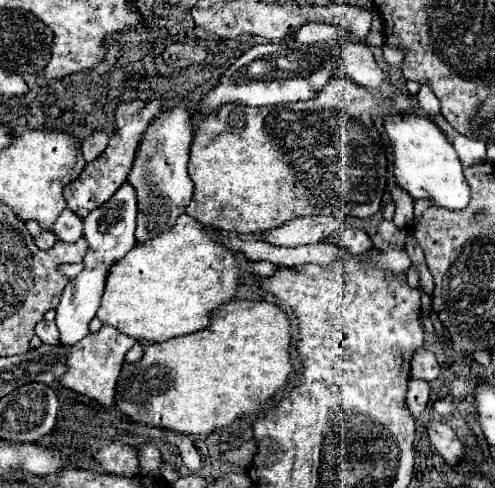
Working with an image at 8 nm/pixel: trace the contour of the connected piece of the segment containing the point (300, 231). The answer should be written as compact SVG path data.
M302 216L302 218L292 218L288 224L282 224L280 228L264 232L262 240L272 246L296 248L304 244L316 244L322 238L340 230L342 222L334 216Z

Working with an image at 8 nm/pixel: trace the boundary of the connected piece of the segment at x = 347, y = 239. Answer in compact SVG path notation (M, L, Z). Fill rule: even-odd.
M344 228L342 234L340 234L340 238L342 238L342 246L352 256L364 254L364 252L372 250L372 246L374 246L372 240L370 240L370 236L362 228Z

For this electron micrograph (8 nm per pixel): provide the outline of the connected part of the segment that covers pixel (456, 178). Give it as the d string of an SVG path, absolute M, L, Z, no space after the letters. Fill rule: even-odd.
M390 114L384 118L384 130L392 146L394 178L400 188L414 200L424 198L448 210L462 210L468 206L470 188L462 174L458 154L432 120L418 114Z

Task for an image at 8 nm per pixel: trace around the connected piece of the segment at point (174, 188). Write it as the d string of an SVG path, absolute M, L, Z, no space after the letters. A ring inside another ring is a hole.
M190 100L176 102L174 106L166 106L156 120L146 128L140 146L136 150L136 158L132 170L128 174L128 184L136 188L138 200L138 216L136 216L136 240L150 240L164 230L170 230L176 218L186 210L192 200L194 184L188 176L188 150L194 136L192 122L194 108Z

